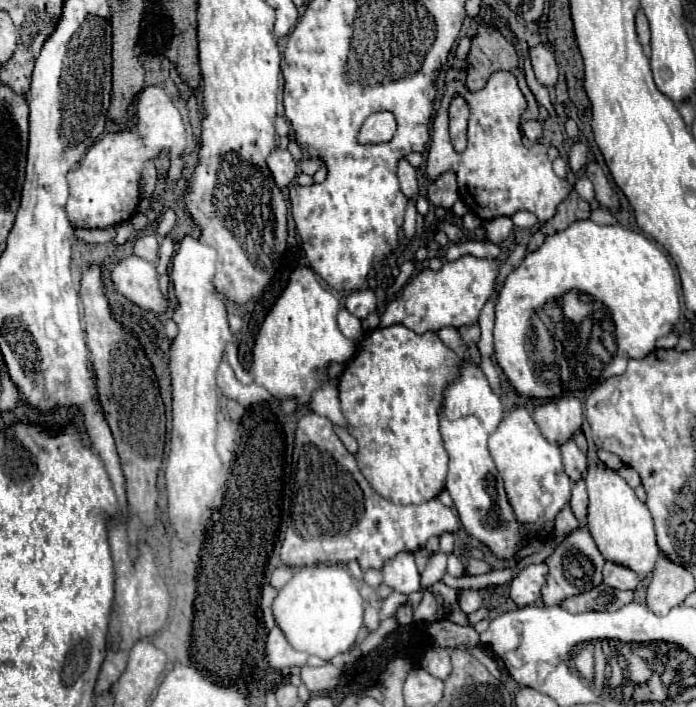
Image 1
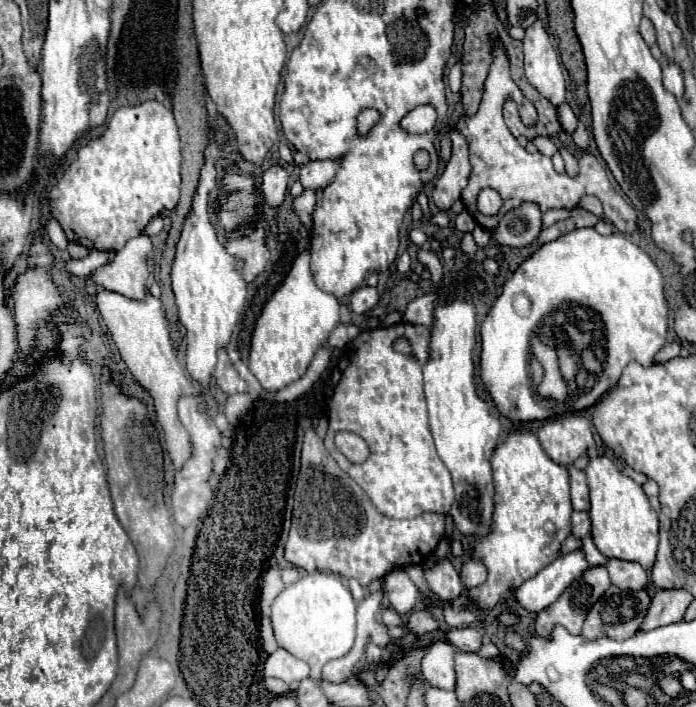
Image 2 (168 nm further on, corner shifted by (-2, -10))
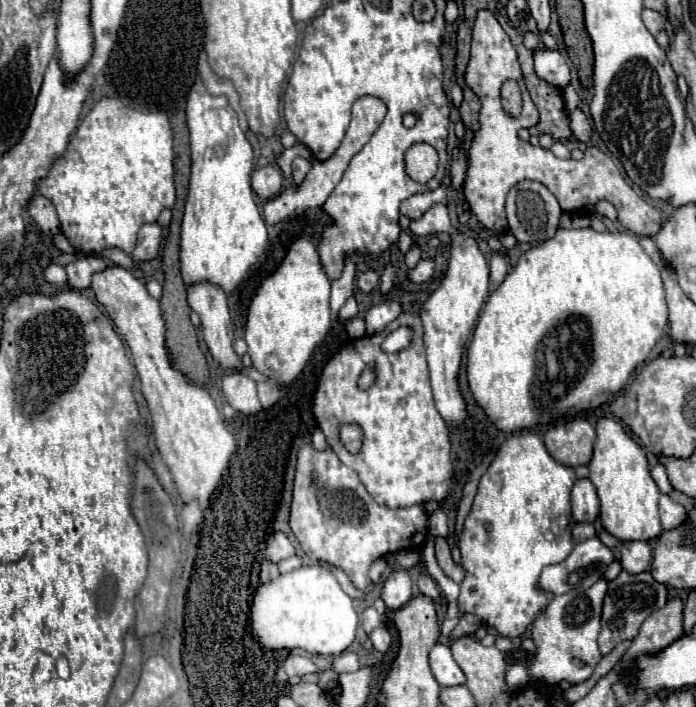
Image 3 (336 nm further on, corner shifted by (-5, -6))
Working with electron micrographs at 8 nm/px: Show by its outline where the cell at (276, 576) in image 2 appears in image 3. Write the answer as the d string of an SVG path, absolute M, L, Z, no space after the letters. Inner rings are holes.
M283 532L279 534L273 534L269 540L267 540L267 550L265 550L265 556L269 562L273 564L279 564L281 560L289 558L295 554L295 546L291 542L291 538L287 538Z

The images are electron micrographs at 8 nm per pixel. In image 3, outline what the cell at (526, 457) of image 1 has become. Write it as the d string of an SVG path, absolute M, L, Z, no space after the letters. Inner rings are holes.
M519 432L501 444L487 472L479 480L473 508L465 518L465 526L459 538L461 564L467 570L467 578L461 582L461 594L457 600L461 612L475 614L481 622L507 638L521 636L531 626L537 612L543 610L553 598L553 594L537 590L537 578L541 570L549 564L563 562L575 546L571 536L573 520L569 500L573 482L575 472L549 456L539 434Z

